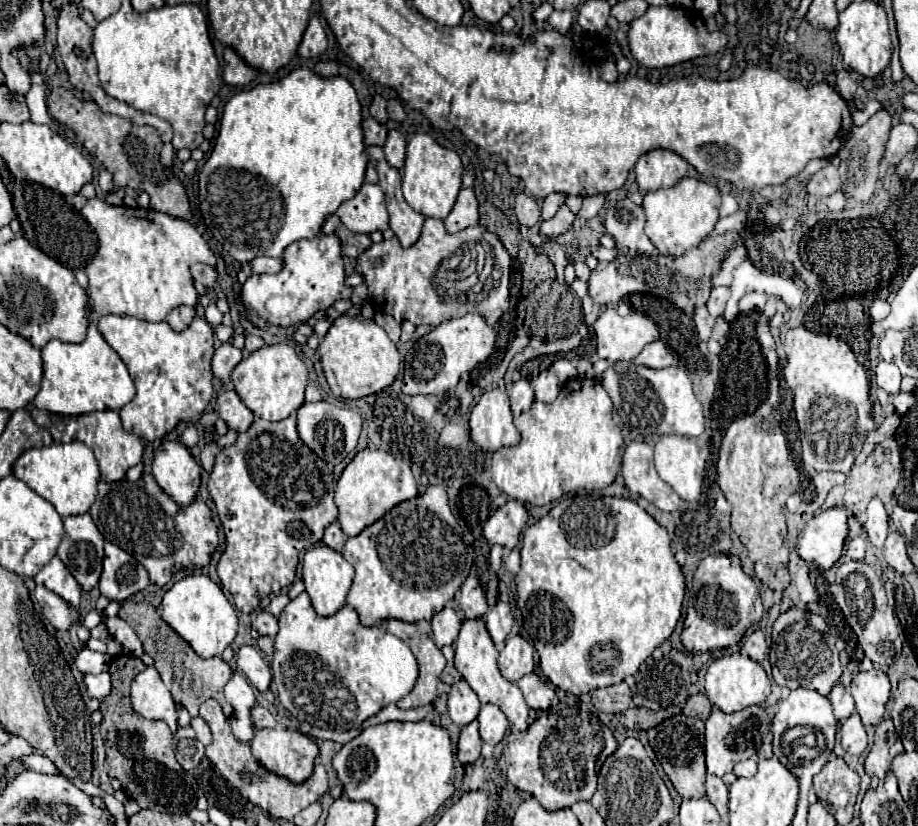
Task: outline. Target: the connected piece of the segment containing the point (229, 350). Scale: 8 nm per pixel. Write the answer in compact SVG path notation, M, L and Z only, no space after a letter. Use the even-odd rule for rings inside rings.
M223 343L215 355L213 355L213 361L211 361L211 369L213 369L213 375L223 383L227 385L231 381L231 371L237 367L237 363L243 359L243 353L239 349L235 349L231 343Z

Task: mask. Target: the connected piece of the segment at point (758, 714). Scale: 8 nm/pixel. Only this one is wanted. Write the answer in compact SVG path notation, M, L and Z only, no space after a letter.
M753 705L749 709L737 711L737 713L721 713L719 709L713 709L709 719L705 721L705 762L707 773L723 777L725 773L733 771L733 765L737 761L749 759L755 755L753 739L755 739L755 727L769 727L769 719L763 705Z

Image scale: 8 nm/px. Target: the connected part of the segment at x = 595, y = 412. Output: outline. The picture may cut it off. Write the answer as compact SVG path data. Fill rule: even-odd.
M571 379L561 387L559 397L553 403L535 401L529 411L515 419L515 427L521 433L521 441L513 447L503 447L493 453L493 479L495 485L515 501L531 505L547 505L561 499L571 491L593 491L611 485L619 471L623 435L613 423L611 397L601 387L599 379Z

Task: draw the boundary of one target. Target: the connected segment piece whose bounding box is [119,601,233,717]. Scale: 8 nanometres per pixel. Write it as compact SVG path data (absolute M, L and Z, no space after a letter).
M125 601L119 609L119 617L123 621L127 621L127 625L137 633L139 641L143 643L143 651L147 655L153 657L155 661L155 669L159 671L163 683L167 685L167 689L173 695L173 701L179 707L185 707L189 711L191 717L199 715L199 707L207 701L207 699L215 699L219 701L225 717L233 715L233 707L225 701L223 695L223 687L227 685L227 681L231 679L231 667L229 663L225 663L221 657L211 657L211 659L203 659L199 657L191 645L181 639L157 613L157 609L151 603L135 603L135 601Z

